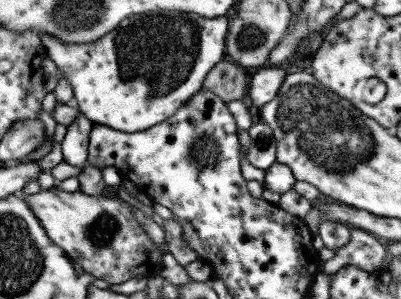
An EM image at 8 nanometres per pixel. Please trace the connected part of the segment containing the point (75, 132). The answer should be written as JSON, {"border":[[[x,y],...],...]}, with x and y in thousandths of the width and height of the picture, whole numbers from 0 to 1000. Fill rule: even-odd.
{"border":[[[197,378],[197,391],[182,398],[177,418],[167,418],[167,441],[152,472],[162,548],[187,562],[217,559],[222,458],[234,415],[207,378]]]}

